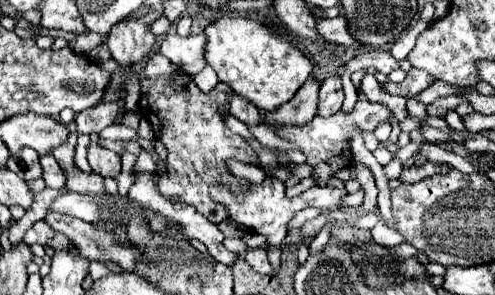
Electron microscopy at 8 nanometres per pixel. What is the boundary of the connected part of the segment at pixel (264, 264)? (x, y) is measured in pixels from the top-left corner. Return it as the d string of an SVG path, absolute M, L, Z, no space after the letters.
M266 247L248 249L246 253L242 253L242 257L244 257L258 273L264 273L264 275L270 275L270 273L272 273L272 265L270 265L270 261L268 261L268 251L266 251Z

